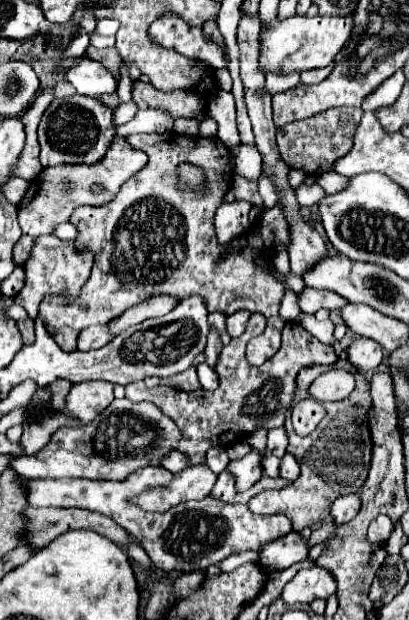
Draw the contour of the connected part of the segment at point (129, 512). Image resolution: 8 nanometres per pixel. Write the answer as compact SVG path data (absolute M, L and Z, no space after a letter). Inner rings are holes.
M144 467L144 469L138 469L138 471L130 473L124 481L24 479L24 477L20 477L18 483L24 487L26 499L28 499L30 507L62 507L62 509L78 507L78 509L88 509L88 511L96 511L100 515L110 517L122 529L126 529L128 535L138 539L140 545L144 547L144 551L148 553L148 557L152 559L154 567L158 567L158 569L162 569L166 573L172 573L172 571L186 573L186 571L194 571L194 569L208 569L210 565L218 565L222 559L226 559L232 553L238 553L238 551L260 551L272 539L278 539L278 537L282 537L282 535L292 531L292 525L288 523L288 519L284 515L256 515L256 513L248 511L248 505L216 503L216 499L212 499L212 497L206 497L202 501L182 503L180 507L172 507L172 511L166 511L164 515L152 515L148 511L140 511L140 507L128 503L128 497L138 495L138 491L146 491L148 487L164 485L164 483L168 483L168 479L172 479L170 471L166 471L162 467Z

